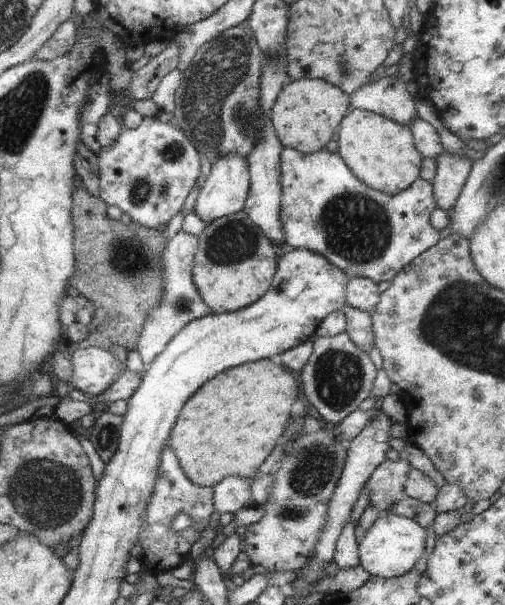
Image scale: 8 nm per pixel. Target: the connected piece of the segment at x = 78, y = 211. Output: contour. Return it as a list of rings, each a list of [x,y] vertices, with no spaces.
[[[79,183],[74,190],[74,205],[72,208],[74,222],[74,249],[76,252],[76,273],[71,284],[81,291],[95,308],[93,319],[88,324],[89,336],[80,343],[69,342],[69,348],[74,351],[89,347],[101,347],[111,351],[111,346],[117,344],[127,352],[137,351],[140,336],[144,329],[148,312],[157,306],[164,293],[163,256],[170,239],[162,236],[162,228],[148,229],[131,220],[128,225],[120,220],[112,220],[107,216],[107,203],[99,196],[92,197]]]

